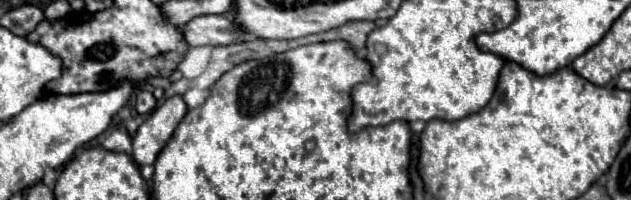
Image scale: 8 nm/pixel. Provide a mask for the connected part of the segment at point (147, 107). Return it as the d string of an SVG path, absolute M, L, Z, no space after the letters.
M137 91L137 99L135 99L135 109L137 113L151 113L155 109L157 101L149 91Z

